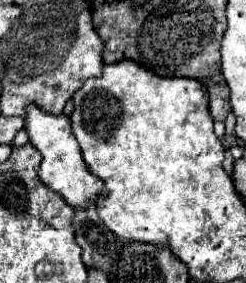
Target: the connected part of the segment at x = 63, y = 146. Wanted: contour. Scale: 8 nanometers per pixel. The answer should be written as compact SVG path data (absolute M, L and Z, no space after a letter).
M28 107L24 129L30 135L32 145L42 153L42 165L38 171L42 183L48 185L52 191L56 191L72 207L86 209L88 205L96 203L96 199L104 191L104 181L92 175L84 165L78 141L74 139L74 133L70 129L70 119L66 115L56 117L56 115L42 113L38 107Z

